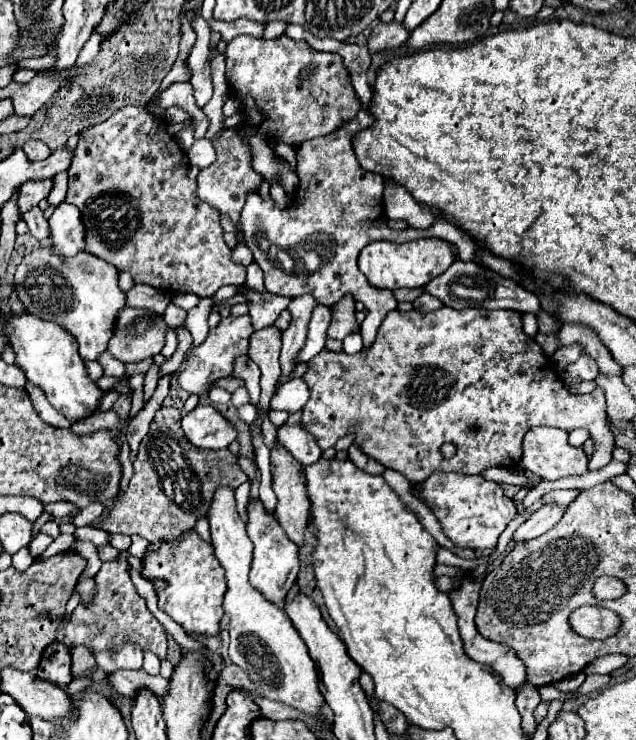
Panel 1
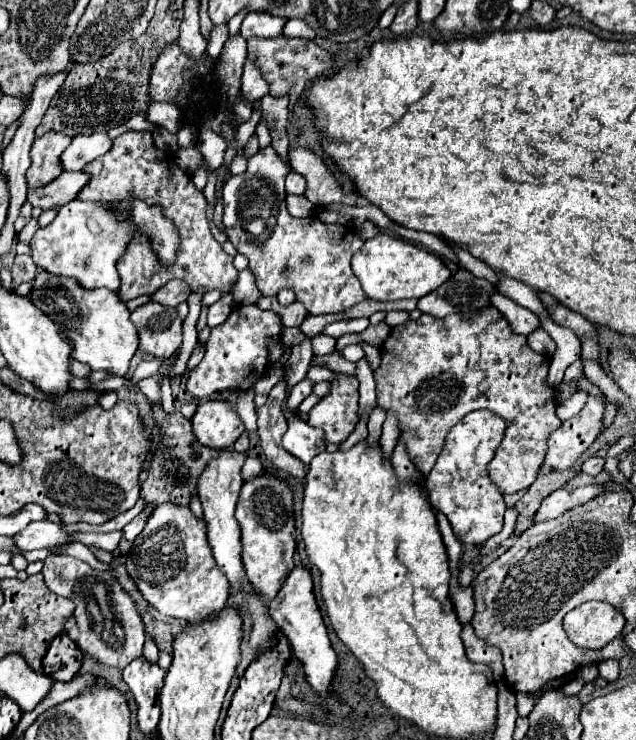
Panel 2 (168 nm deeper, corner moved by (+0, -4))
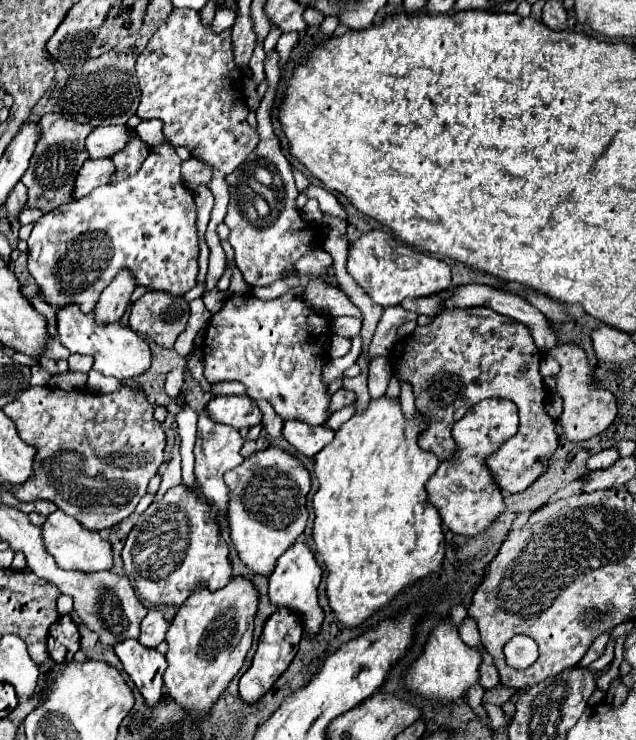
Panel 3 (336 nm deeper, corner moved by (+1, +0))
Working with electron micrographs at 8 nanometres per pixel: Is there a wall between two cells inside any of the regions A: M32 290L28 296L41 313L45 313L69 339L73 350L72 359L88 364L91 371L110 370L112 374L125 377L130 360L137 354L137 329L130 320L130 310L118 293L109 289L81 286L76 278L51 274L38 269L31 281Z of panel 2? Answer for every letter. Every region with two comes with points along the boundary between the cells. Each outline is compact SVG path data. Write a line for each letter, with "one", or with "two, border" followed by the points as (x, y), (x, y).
A: one

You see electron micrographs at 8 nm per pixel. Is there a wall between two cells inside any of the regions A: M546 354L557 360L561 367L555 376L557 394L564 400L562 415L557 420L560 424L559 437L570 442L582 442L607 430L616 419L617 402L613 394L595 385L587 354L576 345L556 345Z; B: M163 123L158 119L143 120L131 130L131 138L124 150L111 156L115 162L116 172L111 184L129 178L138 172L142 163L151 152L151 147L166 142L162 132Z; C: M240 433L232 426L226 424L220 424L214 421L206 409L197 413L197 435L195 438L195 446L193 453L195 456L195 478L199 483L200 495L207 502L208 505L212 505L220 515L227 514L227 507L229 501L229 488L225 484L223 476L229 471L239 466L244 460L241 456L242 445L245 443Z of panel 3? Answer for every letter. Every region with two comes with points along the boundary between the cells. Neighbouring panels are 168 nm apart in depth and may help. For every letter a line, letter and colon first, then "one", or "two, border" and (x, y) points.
A: one
B: two, border (132, 129), (141, 139), (150, 147)
C: one

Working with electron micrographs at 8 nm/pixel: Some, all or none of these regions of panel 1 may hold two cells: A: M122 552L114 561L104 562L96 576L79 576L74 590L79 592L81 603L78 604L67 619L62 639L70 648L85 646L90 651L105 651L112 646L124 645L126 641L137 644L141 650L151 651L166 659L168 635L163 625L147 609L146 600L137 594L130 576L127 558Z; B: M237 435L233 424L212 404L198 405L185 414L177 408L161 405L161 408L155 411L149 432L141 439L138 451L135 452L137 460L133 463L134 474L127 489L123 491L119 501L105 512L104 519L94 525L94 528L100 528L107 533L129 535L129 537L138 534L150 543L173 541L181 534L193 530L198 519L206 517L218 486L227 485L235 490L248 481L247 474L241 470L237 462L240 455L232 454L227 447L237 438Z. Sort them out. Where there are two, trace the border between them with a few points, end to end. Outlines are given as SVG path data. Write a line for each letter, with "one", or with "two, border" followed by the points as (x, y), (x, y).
A: two, border (94, 578), (94, 597), (86, 604), (80, 604)
B: two, border (183, 414), (181, 417), (181, 429), (185, 437), (195, 446), (210, 449), (227, 448)

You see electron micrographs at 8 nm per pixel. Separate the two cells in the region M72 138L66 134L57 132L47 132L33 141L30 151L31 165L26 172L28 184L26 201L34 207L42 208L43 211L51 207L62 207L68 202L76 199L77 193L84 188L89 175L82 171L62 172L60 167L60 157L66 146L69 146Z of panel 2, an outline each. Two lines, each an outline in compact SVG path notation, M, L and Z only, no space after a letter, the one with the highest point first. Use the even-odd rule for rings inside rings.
M57 132L35 137L30 151L31 165L26 172L28 188L45 186L61 175L60 157L71 140L66 134Z
M82 171L62 172L45 186L28 188L26 201L43 211L51 207L62 207L76 199L86 181L89 181L89 175Z

